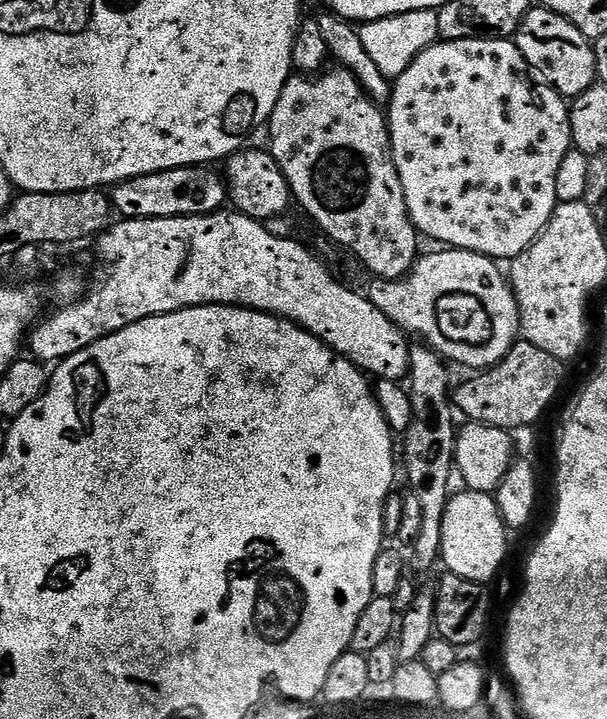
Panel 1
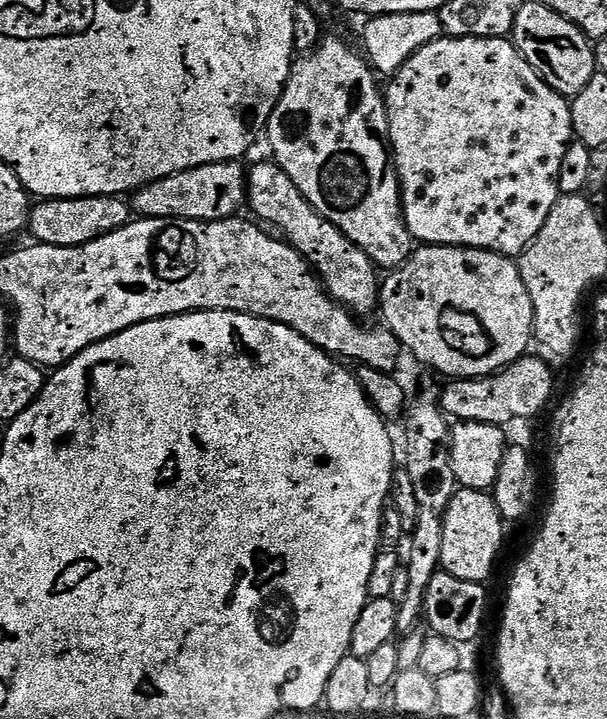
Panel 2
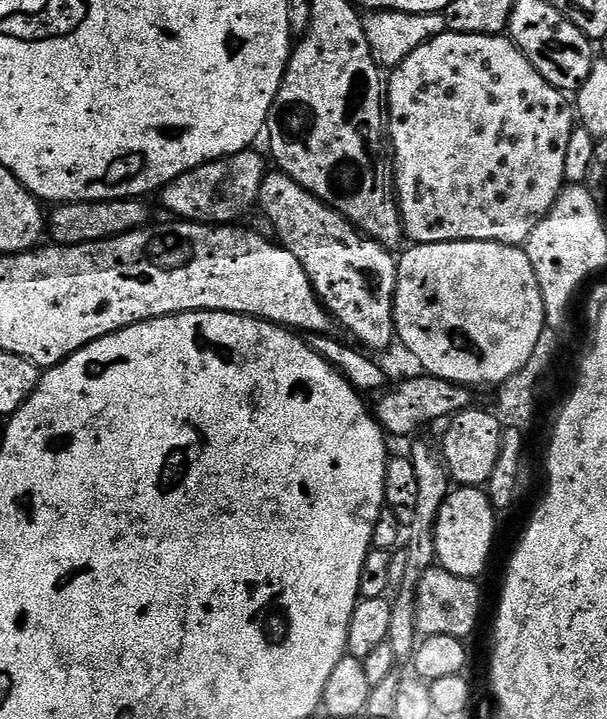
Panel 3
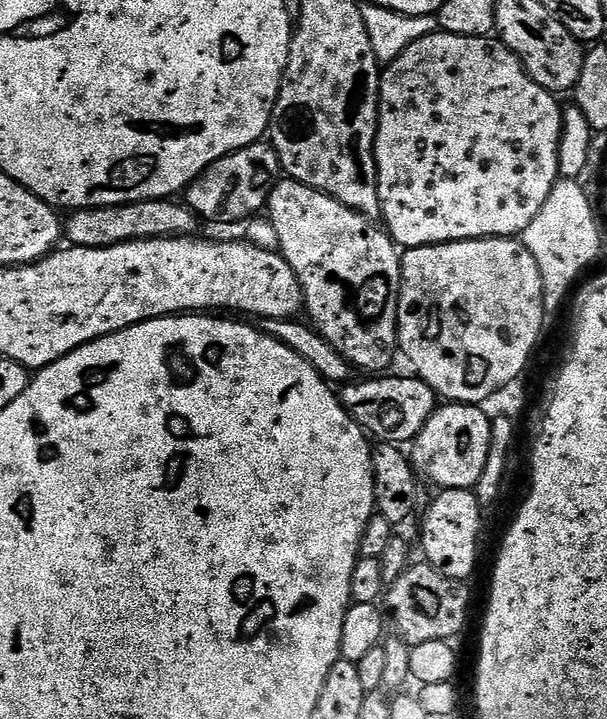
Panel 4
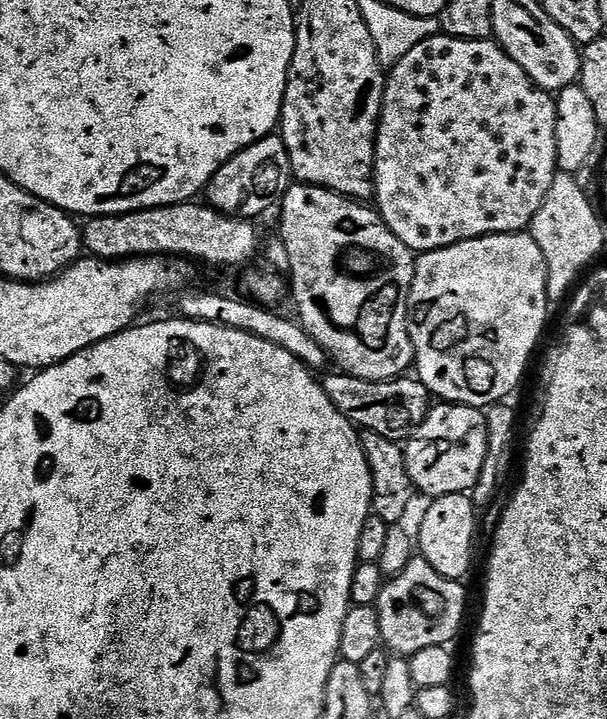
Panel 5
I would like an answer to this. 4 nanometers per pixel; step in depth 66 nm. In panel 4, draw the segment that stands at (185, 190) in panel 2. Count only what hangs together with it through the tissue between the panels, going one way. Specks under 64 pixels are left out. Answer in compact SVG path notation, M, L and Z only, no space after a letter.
M257 142L214 162L187 189L186 204L201 221L213 220L216 224L236 224L239 220L247 222L265 211L268 196L275 190L281 176L279 152L271 143Z

